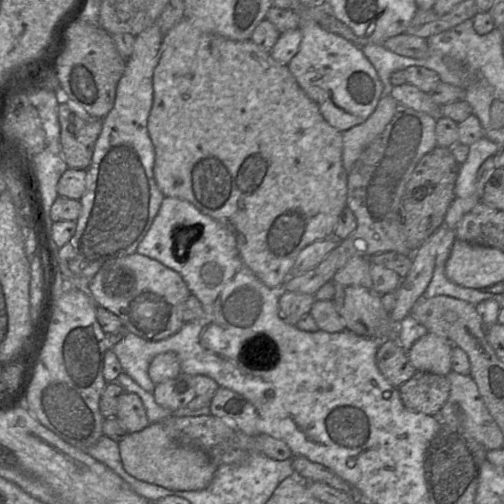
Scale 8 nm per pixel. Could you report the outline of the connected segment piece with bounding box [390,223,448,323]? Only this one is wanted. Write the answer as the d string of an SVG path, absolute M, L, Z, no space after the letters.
M444 223L414 252L412 267L396 291L396 303L390 318L400 323L422 296L433 276L437 249L448 228Z

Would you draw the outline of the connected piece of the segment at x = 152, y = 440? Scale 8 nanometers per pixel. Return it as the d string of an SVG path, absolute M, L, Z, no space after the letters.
M153 423L139 432L128 433L119 442L125 471L132 477L170 490L198 491L209 486L217 466L209 456L191 443L183 443L180 433L164 423Z

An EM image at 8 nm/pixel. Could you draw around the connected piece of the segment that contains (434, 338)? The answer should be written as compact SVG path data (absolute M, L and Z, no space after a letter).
M426 333L407 351L416 371L446 376L451 371L452 344L433 333Z

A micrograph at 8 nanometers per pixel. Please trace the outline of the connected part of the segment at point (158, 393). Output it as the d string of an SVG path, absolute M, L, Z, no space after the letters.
M182 371L175 378L158 383L153 391L156 403L171 410L186 407L195 396L194 376Z

